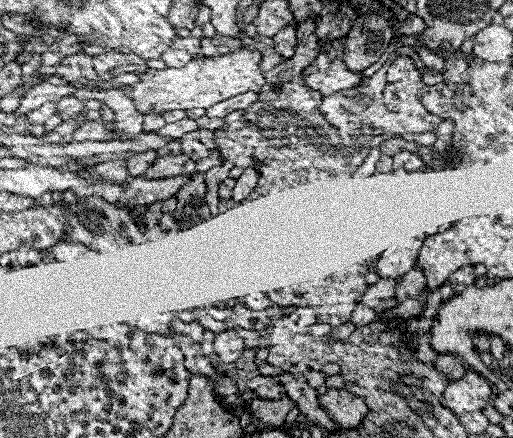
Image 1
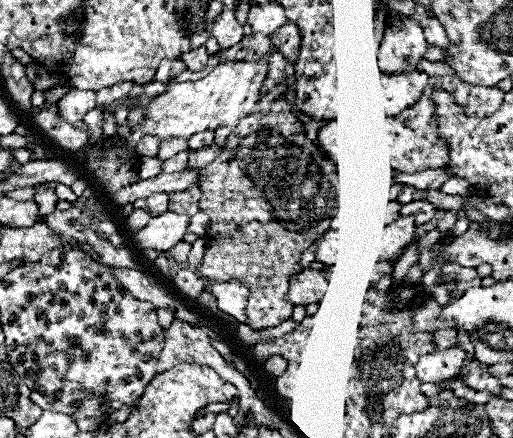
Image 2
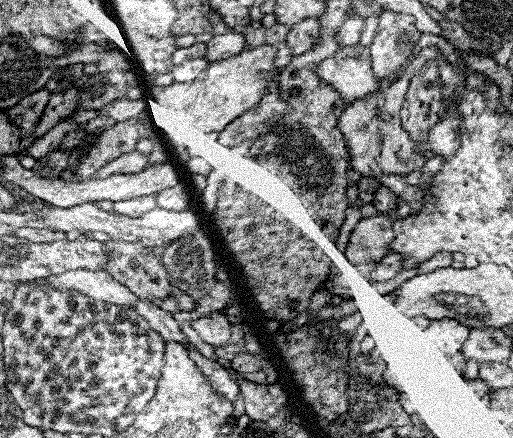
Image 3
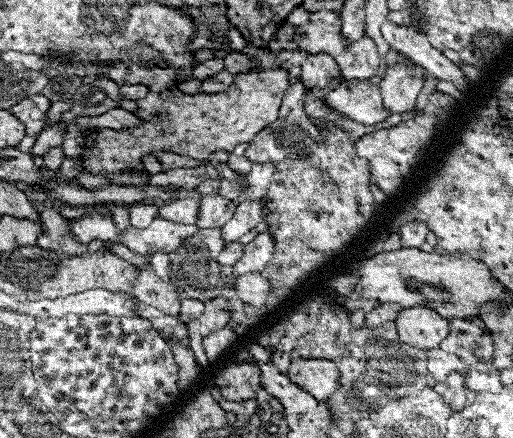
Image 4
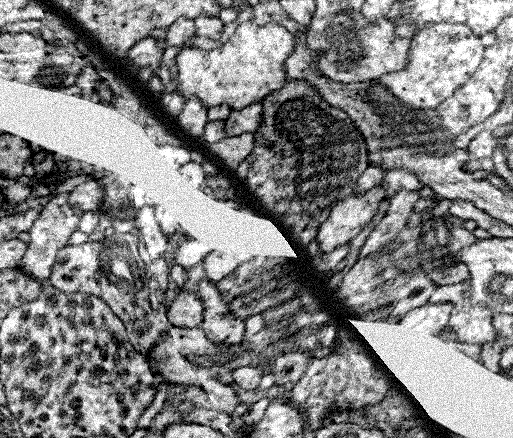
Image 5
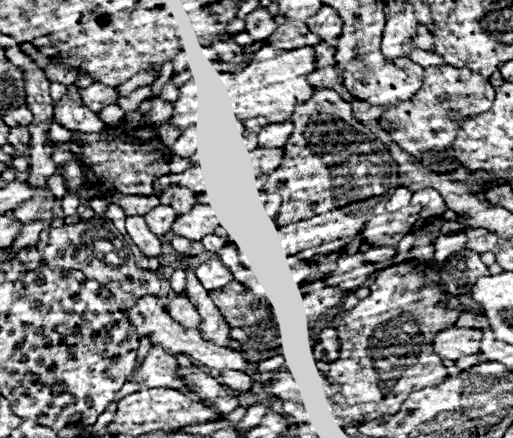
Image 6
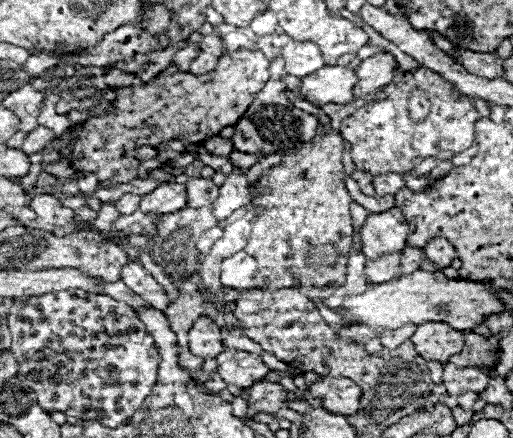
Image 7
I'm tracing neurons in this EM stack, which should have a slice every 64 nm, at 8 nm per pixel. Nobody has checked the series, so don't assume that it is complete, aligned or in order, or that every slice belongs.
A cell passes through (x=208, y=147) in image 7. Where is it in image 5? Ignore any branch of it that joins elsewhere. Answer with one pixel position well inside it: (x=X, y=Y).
(x=244, y=121)

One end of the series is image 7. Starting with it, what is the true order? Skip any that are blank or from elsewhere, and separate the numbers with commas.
7, 4, 3, 1, 2, 6, 5

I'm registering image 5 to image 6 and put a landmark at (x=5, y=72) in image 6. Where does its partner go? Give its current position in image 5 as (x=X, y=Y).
(x=46, y=58)

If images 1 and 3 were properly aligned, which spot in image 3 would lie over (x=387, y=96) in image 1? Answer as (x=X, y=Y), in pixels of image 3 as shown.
(x=408, y=112)

